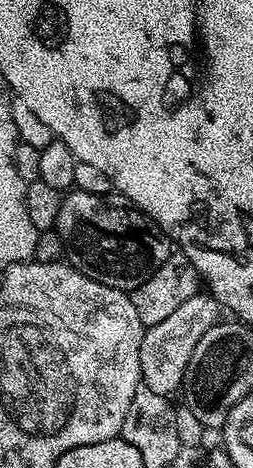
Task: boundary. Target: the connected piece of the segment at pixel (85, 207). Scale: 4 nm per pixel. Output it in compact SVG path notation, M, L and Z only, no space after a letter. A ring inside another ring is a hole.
M71 190L63 196L54 231L63 243L66 263L110 288L133 290L153 274L161 262L173 255L172 241L154 222L122 196L85 194ZM112 199L112 200L111 200Z

